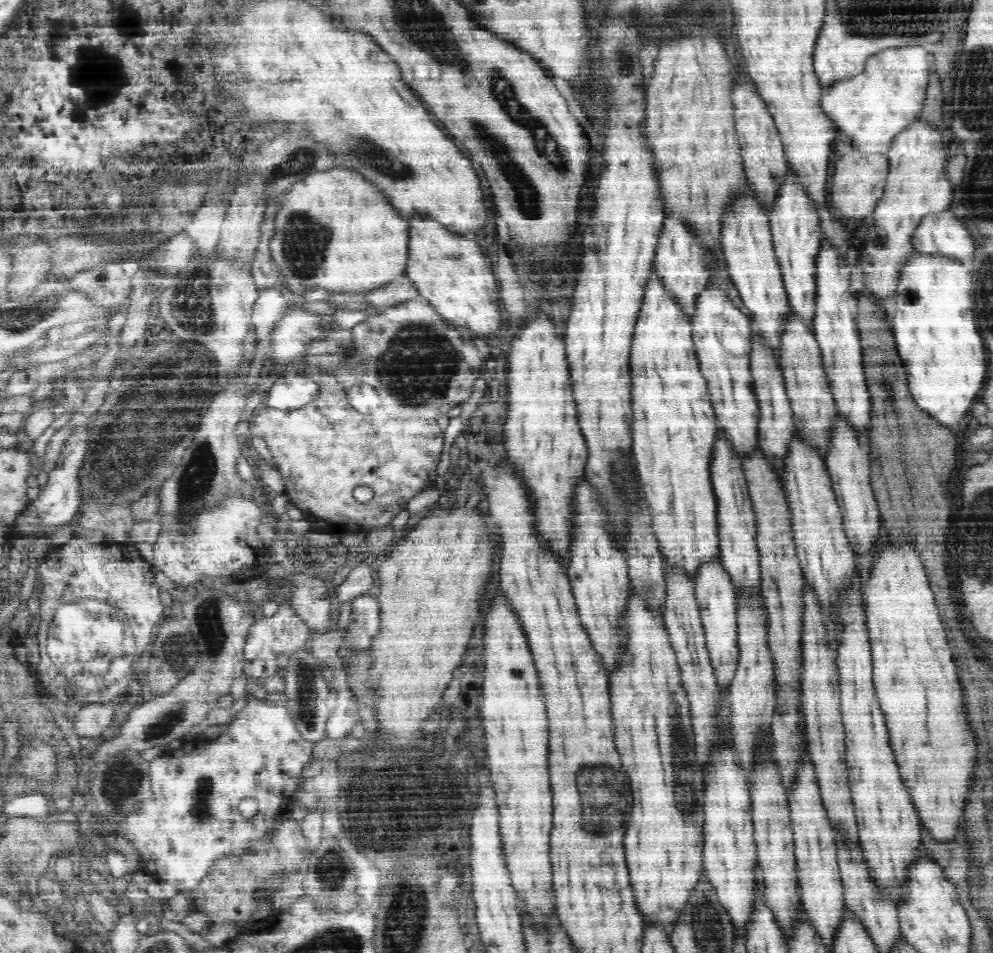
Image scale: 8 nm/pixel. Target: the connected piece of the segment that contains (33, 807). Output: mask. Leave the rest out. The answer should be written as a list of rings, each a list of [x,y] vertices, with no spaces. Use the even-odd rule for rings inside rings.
[[[27,791],[25,794],[6,801],[1,812],[5,813],[5,816],[9,819],[12,817],[34,817],[53,823],[78,822],[72,810],[50,813],[45,803],[43,794]]]

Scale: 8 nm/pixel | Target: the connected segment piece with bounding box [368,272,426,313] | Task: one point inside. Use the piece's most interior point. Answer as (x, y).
(401, 289)

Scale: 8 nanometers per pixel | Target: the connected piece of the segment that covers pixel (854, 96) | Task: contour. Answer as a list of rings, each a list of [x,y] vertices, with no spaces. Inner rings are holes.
[[[922,46],[887,48],[873,54],[864,72],[838,81],[822,98],[823,109],[839,126],[834,144],[835,157],[849,150],[887,152],[894,137],[918,121],[926,102],[930,58]]]

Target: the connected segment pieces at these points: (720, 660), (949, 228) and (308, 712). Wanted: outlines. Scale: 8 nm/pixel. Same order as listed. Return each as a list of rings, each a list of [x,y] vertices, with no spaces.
[[[720,562],[718,564],[704,565],[699,570],[699,576],[695,578],[694,582],[694,596],[696,603],[698,603],[706,648],[708,649],[710,664],[714,669],[714,676],[718,687],[722,691],[727,691],[732,684],[739,661],[737,619],[739,610],[736,592],[734,592],[732,583],[728,580],[728,574],[722,569]]]
[[[954,212],[931,214],[923,218],[923,224],[915,234],[915,249],[922,255],[948,257],[954,261],[966,260],[976,254],[976,242],[970,230],[954,216]]]
[[[309,647],[300,649],[289,656],[289,665],[284,673],[287,680],[285,695],[289,700],[287,709],[292,713],[301,735],[311,743],[324,740],[327,737],[327,722],[331,715],[326,700],[334,693],[328,676],[319,667],[318,659]]]

